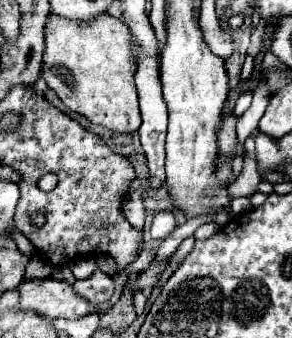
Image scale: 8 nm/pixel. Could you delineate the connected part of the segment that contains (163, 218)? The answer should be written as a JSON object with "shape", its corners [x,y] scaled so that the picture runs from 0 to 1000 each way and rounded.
{"shape":[[[548,621],[527,633],[514,663],[514,698],[534,710],[562,710],[603,675],[603,633],[596,621]]]}

